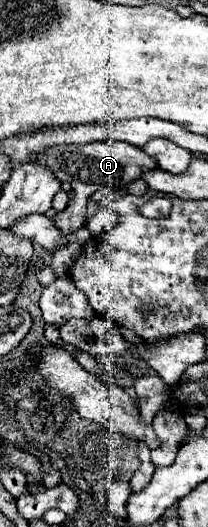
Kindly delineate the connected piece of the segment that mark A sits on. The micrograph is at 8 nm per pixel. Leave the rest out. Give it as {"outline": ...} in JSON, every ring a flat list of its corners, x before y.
{"outline":[[97,141,97,143,89,143,89,145,57,145,57,147,47,149,43,155,39,155,37,161,43,165,49,165,55,171,59,181,67,181,73,187,72,201,63,211,52,218,57,229,61,229,61,233,65,237,85,226,87,199,93,195,93,191,99,191,103,187,127,189,129,183,143,177,143,171,157,167,153,157,145,155,139,147,133,147,125,141]]}

